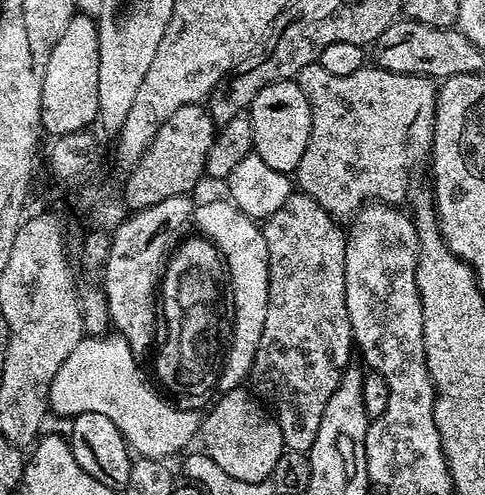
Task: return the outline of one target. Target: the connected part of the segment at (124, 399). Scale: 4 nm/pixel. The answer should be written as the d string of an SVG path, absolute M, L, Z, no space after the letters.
M83 336L82 341L72 347L72 355L64 359L60 371L56 371L56 379L52 379L50 409L59 417L71 419L82 413L108 415L138 457L167 459L173 453L181 454L187 448L185 445L199 436L199 414L190 409L173 409L168 402L161 401L146 386L137 364L139 362L123 337Z

